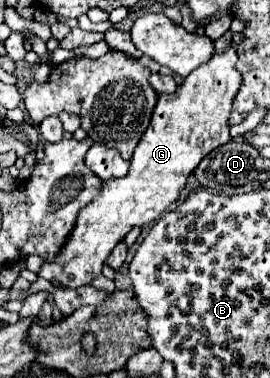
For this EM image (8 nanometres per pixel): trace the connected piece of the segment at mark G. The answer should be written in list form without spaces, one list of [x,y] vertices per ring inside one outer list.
[[[233,47],[225,53],[215,53],[209,63],[191,71],[175,93],[159,95],[151,123],[133,151],[129,173],[123,179],[103,181],[99,195],[79,211],[75,227],[63,247],[53,259],[43,261],[37,271],[39,277],[63,289],[89,285],[91,279],[101,273],[111,249],[123,241],[133,227],[157,221],[167,207],[179,199],[187,177],[201,159],[231,141],[227,119],[231,115],[231,103],[241,87],[235,61],[237,55]]]

